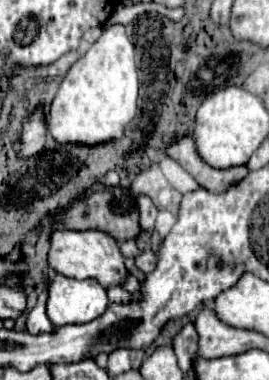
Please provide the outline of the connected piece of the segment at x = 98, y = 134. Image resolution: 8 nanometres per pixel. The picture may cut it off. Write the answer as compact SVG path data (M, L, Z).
M122 24L102 30L102 36L90 50L72 64L50 106L50 134L56 142L80 146L112 144L124 136L126 126L136 114L138 74L134 64L134 46Z

